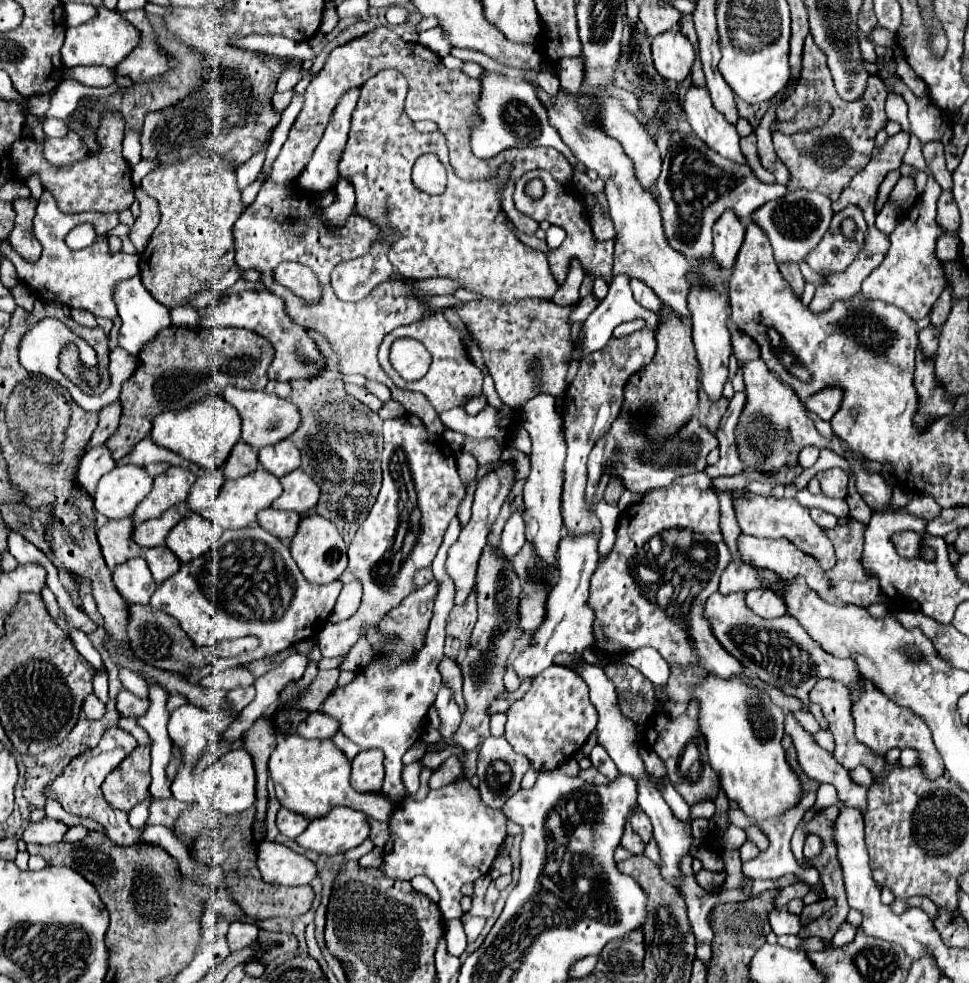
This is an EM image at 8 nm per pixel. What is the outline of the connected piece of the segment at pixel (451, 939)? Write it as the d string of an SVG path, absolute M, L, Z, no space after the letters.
M460 920L446 922L446 940L448 940L448 952L452 956L460 956L466 950L468 940L466 940L466 934L464 934Z

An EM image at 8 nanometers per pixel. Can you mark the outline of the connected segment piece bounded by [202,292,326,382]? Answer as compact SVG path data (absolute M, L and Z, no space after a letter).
M240 292L240 294L228 294L222 302L218 302L216 306L210 304L204 310L204 320L202 326L206 328L246 328L252 330L260 336L264 336L276 350L274 360L268 368L268 378L270 380L302 380L302 378L314 378L316 374L322 374L326 368L326 358L324 354L318 350L316 342L308 336L308 332L300 326L296 326L296 322L292 322L292 318L288 318L286 314L286 306L284 300L280 300L276 294L272 292Z

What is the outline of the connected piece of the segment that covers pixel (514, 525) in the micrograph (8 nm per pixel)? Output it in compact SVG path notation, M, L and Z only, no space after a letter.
M516 510L516 514L512 514L504 526L502 540L500 540L500 552L506 558L512 558L522 548L524 542L526 542L526 538L524 538L524 510Z

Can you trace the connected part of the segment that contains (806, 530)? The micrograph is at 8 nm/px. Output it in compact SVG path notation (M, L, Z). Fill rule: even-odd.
M740 496L734 500L736 518L740 524L740 530L750 536L766 536L766 538L778 538L784 536L790 542L794 542L802 552L812 554L822 562L824 568L834 566L834 546L828 542L828 538L822 534L820 526L810 518L810 510L800 506L796 500L778 500L778 498L766 498L766 496Z

